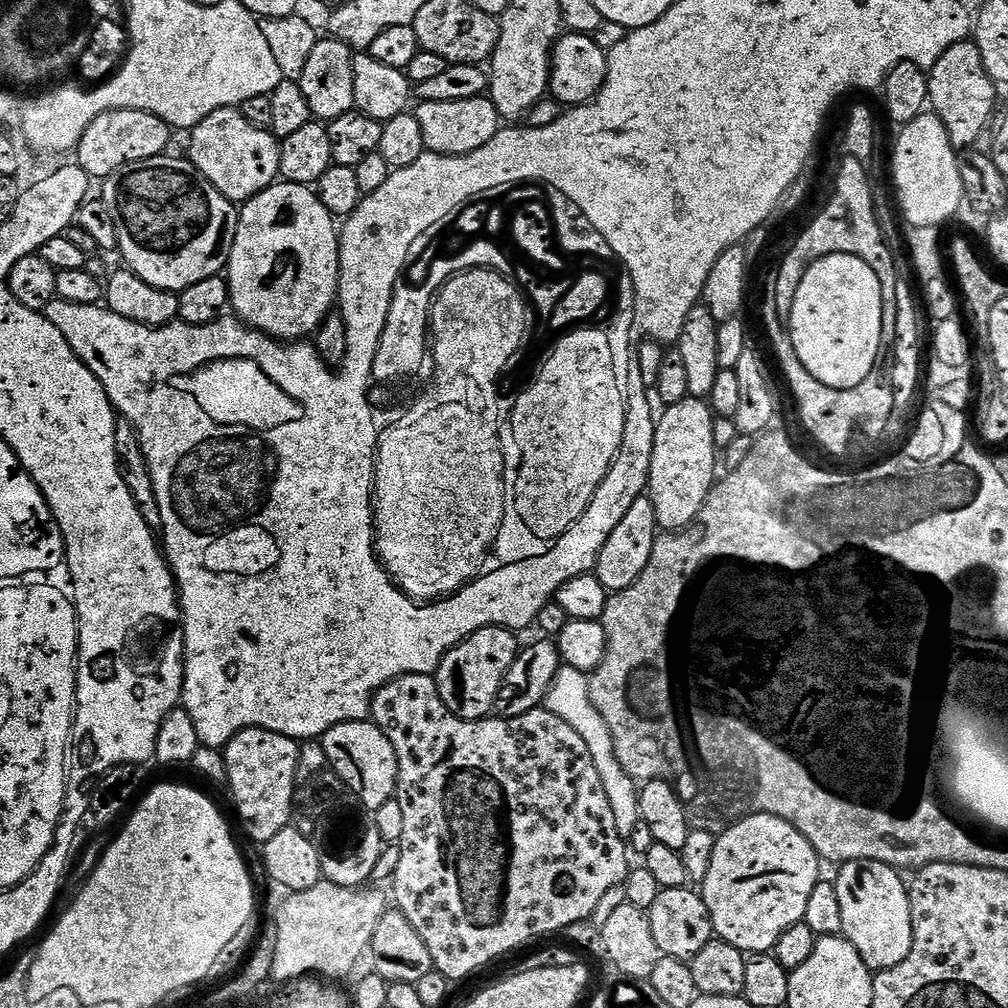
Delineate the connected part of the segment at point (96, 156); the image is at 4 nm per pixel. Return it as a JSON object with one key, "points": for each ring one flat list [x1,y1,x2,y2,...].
{"points":[[129,108,114,110,94,118,94,122,86,126,86,134,82,134,74,160,82,170,86,170,89,178,107,178,127,164,165,155,169,151,168,143,172,135,174,132,170,125,154,114]]}

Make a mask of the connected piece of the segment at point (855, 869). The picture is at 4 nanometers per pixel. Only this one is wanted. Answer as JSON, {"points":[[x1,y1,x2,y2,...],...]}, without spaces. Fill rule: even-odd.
{"points":[[855,860,839,865,834,883,842,910,842,935,858,950,873,973,898,966,912,949,912,919,908,884,901,873,882,862]]}

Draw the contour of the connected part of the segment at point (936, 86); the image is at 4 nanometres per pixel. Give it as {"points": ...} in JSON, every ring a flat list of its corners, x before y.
{"points":[[975,42,950,46,942,58,928,72,928,98,931,111,946,126,946,134,957,150,971,149,978,134,993,123,992,111,996,108,998,85,986,74,982,66,982,54,978,54]]}

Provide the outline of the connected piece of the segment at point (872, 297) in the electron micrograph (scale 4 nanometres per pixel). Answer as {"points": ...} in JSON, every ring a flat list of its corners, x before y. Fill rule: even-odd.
{"points":[[830,254,816,260,804,271,799,284,795,285,792,309,786,312,786,327,791,351,798,354,798,362,831,388,853,388,874,370,880,356,882,342,882,286,874,270,862,262,862,258,850,254]]}

